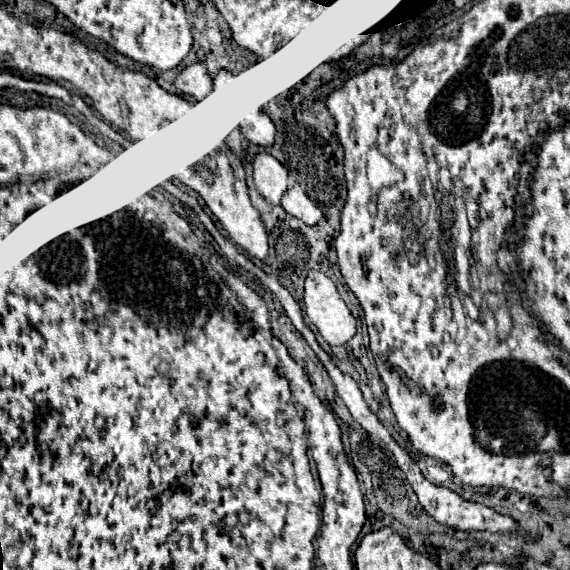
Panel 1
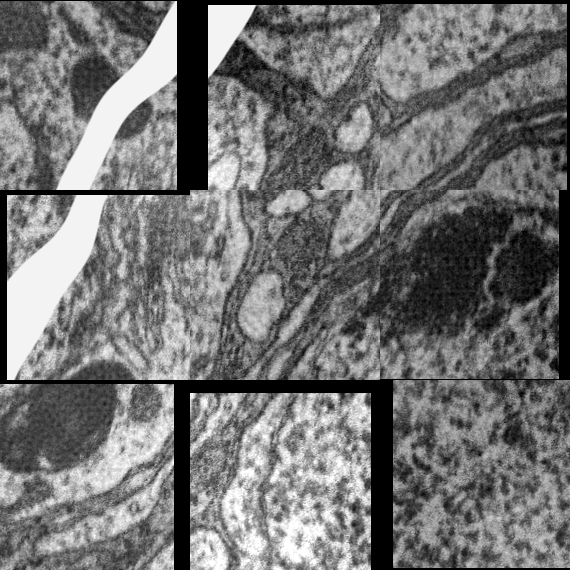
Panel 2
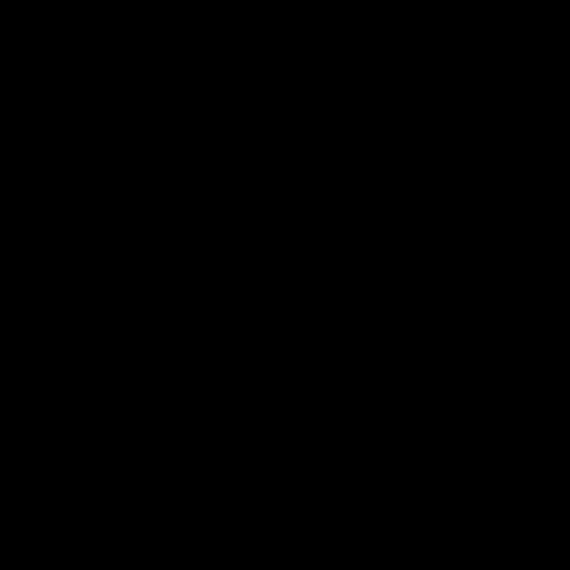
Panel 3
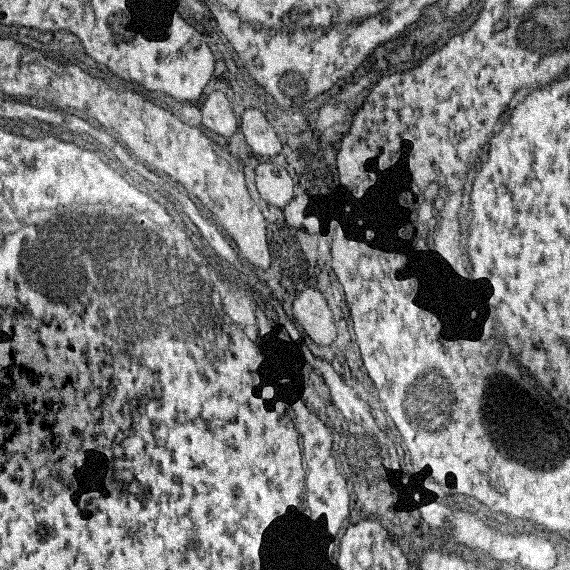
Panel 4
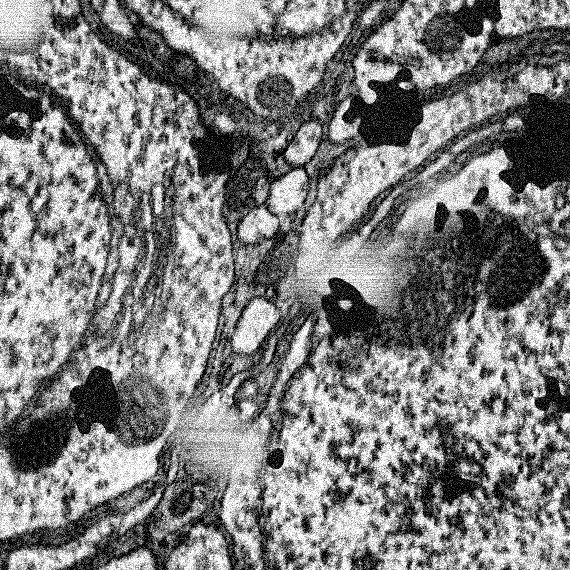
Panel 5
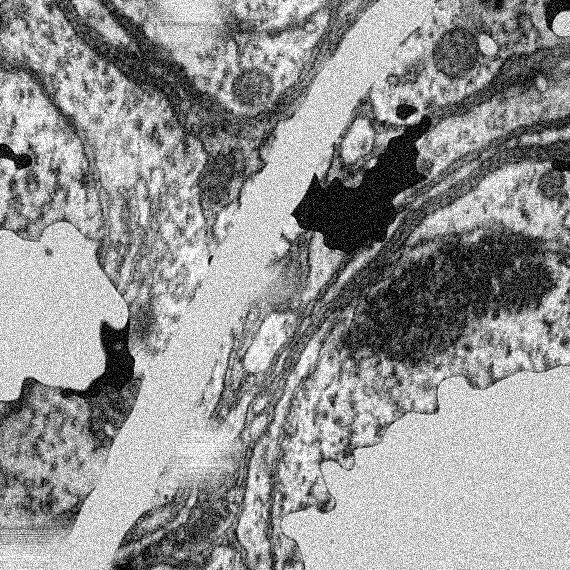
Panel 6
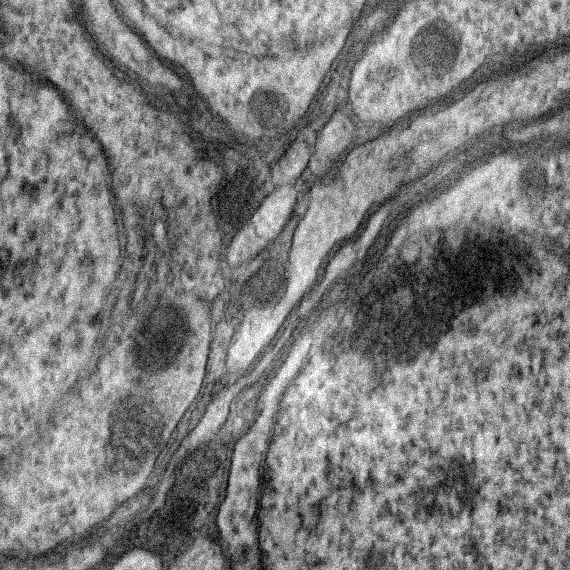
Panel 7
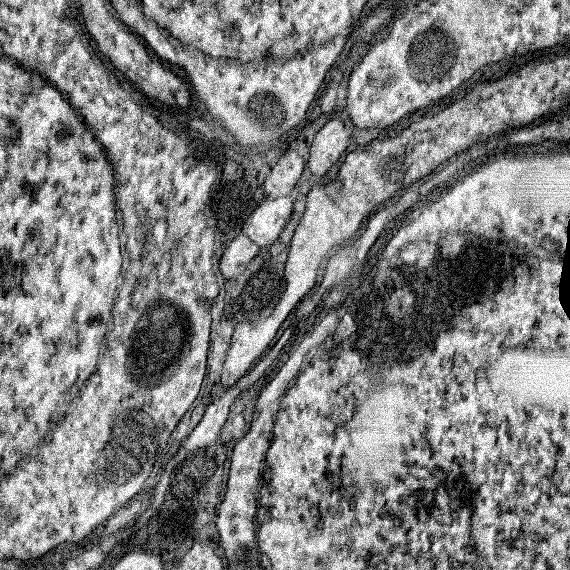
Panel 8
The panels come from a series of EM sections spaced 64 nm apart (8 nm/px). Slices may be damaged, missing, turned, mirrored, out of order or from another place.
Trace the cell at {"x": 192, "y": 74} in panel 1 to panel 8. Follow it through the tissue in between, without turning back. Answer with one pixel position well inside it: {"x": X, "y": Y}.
{"x": 328, "y": 146}

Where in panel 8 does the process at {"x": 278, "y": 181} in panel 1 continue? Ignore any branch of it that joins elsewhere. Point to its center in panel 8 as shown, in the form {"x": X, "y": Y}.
{"x": 264, "y": 225}

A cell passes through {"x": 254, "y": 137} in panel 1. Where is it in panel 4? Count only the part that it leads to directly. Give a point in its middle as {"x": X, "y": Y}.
{"x": 260, "y": 137}

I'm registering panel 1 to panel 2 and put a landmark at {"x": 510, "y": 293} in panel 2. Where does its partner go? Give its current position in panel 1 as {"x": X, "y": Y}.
{"x": 72, "y": 292}

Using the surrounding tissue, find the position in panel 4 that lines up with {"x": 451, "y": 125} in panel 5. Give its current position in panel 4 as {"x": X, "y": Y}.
{"x": 118, "y": 125}

